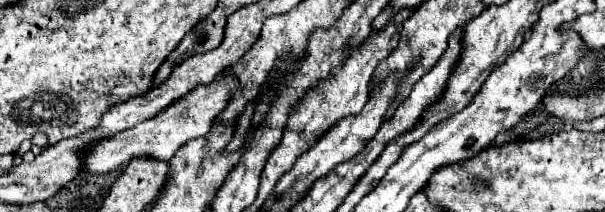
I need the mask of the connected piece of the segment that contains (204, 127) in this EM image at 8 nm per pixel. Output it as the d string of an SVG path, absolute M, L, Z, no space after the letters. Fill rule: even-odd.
M218 77L212 83L204 85L204 87L196 87L192 91L192 95L184 95L182 99L174 101L168 109L164 109L162 113L158 113L154 119L142 121L132 129L120 131L118 135L110 137L110 139L102 139L98 143L92 145L92 151L86 153L84 157L84 171L92 173L92 175L100 175L100 173L110 173L116 171L120 167L126 167L130 159L134 157L154 157L160 161L168 161L172 159L172 155L188 141L204 137L210 133L212 121L216 119L216 115L220 115L220 111L226 107L228 99L234 95L238 87L238 81L232 77Z

